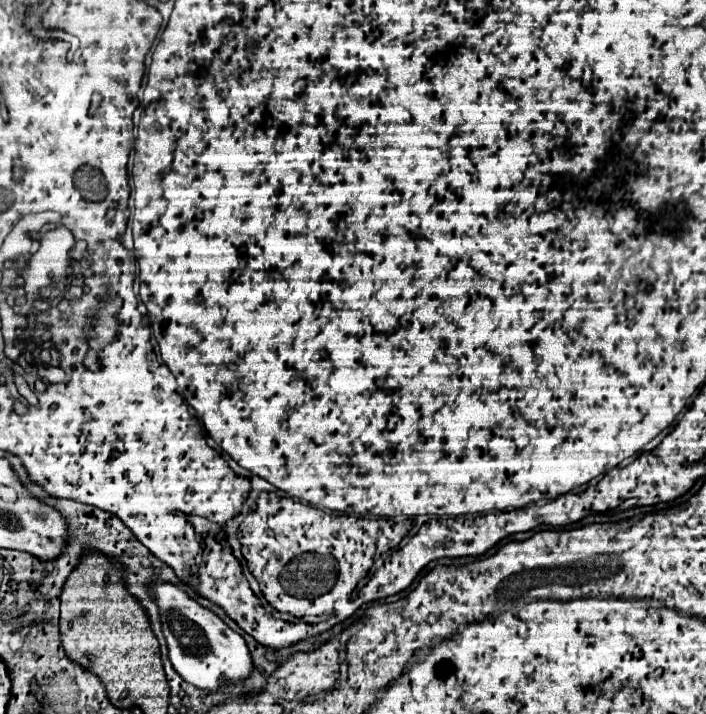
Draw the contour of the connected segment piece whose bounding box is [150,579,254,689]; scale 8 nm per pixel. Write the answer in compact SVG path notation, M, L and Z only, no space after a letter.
M150 583L152 597L160 611L162 633L166 635L168 659L180 677L200 689L216 689L222 681L240 681L252 673L252 657L244 639L232 631L216 613L196 603L186 591L168 583Z

